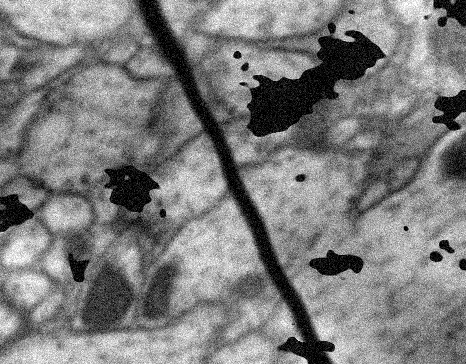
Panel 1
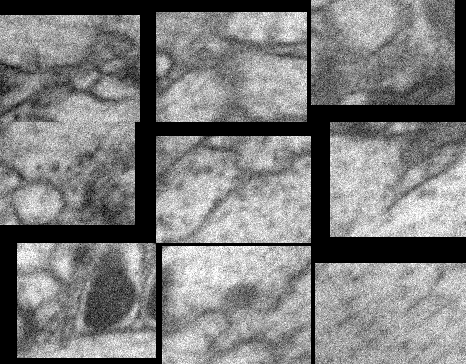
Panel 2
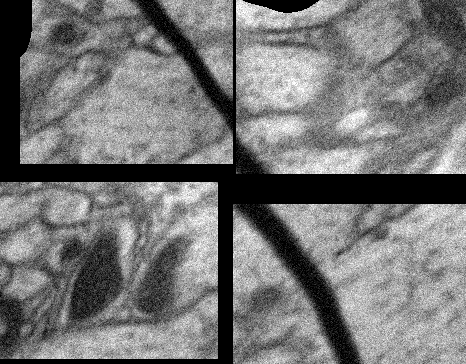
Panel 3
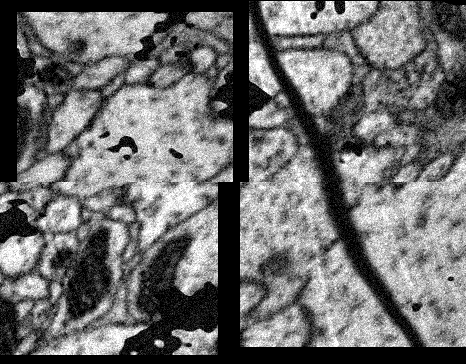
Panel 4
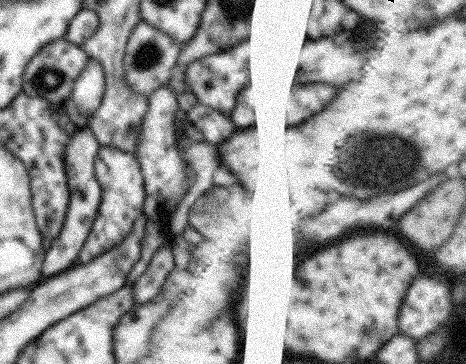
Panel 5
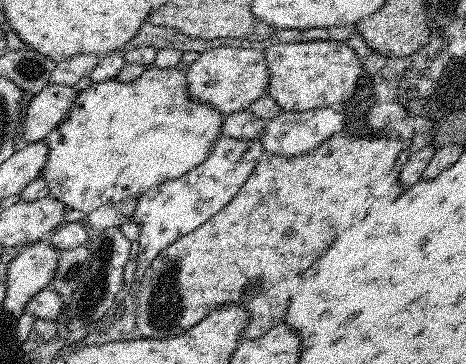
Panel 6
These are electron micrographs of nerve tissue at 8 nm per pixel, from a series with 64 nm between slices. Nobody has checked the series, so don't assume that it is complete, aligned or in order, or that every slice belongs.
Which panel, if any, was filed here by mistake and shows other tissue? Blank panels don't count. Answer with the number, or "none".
5

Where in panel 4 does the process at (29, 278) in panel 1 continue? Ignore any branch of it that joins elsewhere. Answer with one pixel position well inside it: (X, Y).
(31, 288)

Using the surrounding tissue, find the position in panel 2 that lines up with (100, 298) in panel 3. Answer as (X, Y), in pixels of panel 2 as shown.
(114, 308)

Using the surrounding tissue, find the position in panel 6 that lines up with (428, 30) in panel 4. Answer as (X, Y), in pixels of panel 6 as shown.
(427, 23)

